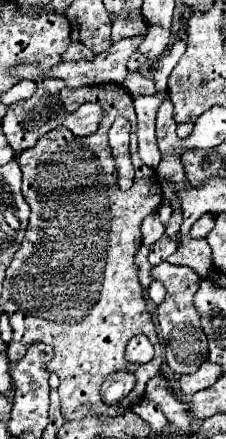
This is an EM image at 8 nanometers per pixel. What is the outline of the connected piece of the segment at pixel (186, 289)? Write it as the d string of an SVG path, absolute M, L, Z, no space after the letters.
M159 263L151 271L151 275L153 275L153 279L159 279L167 289L165 301L161 305L157 305L157 321L159 321L161 337L165 343L165 361L167 361L169 369L177 375L195 373L199 369L199 365L203 365L209 357L207 337L201 329L199 313L193 307L193 295L199 289L199 285L197 285L199 275L195 275L195 271L189 267L175 267L169 263Z

